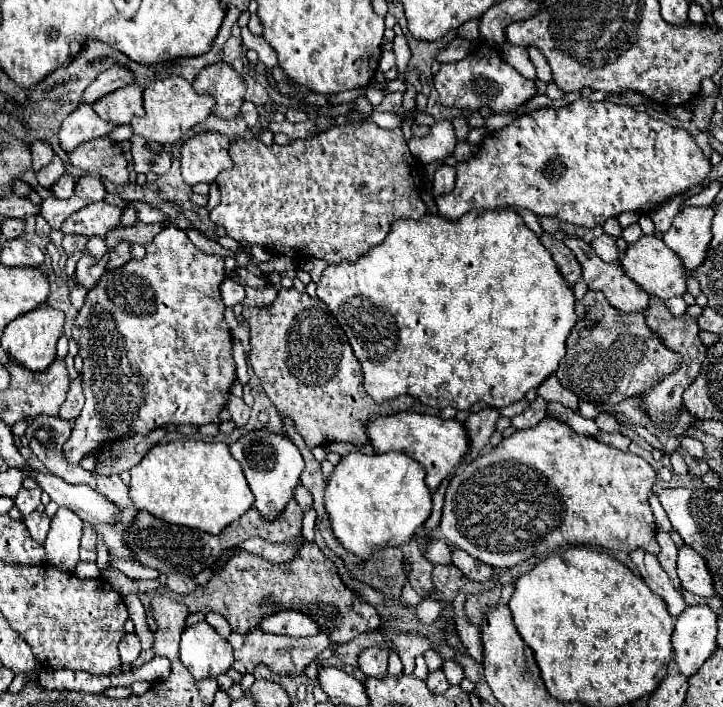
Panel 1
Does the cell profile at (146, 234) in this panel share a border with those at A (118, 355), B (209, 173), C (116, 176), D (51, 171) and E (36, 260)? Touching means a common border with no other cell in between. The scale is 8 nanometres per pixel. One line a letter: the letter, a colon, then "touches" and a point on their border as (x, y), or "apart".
A: touches (172, 225)
B: apart
C: apart
D: apart
E: apart

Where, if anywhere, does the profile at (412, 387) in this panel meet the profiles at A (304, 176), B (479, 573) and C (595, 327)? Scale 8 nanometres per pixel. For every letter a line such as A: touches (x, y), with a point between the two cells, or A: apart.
A: touches (382, 240)
B: apart
C: touches (567, 337)

